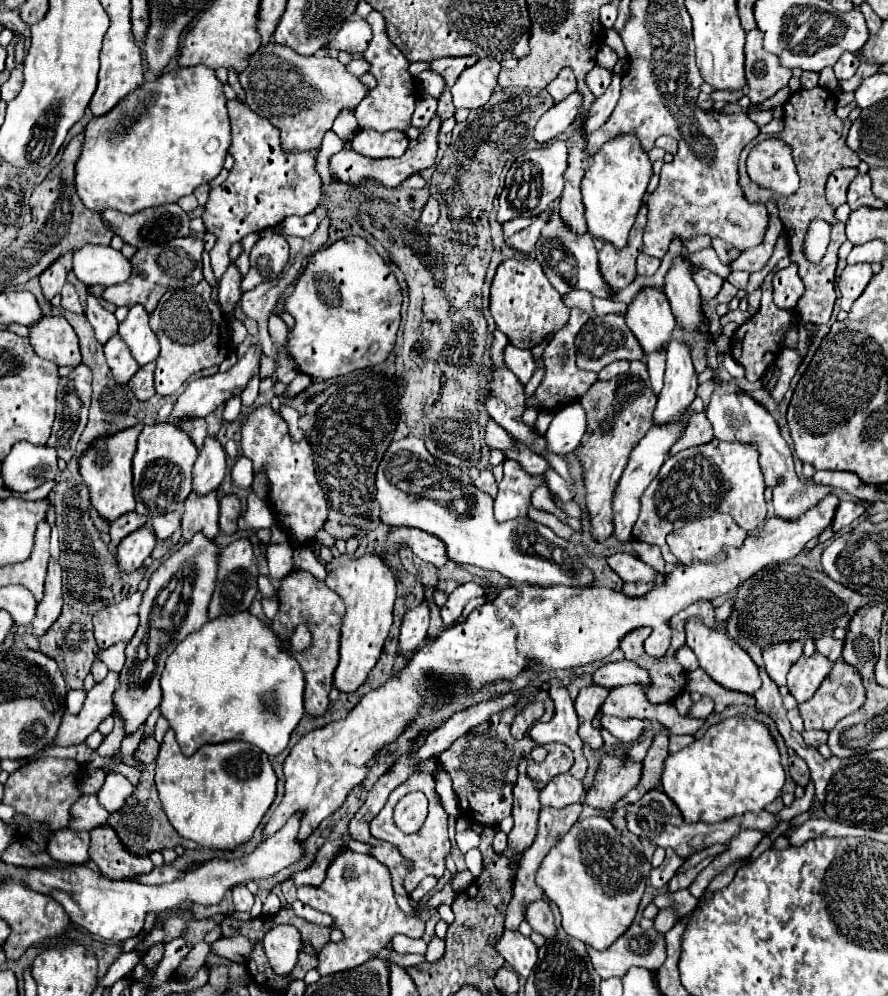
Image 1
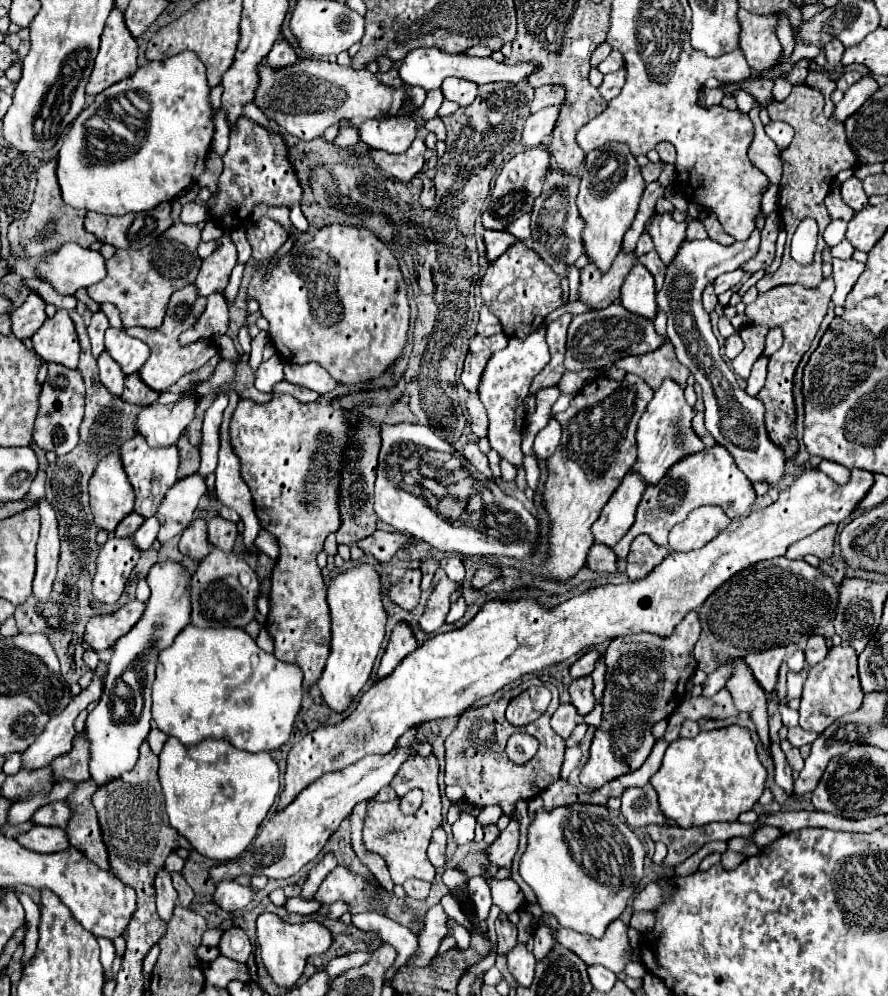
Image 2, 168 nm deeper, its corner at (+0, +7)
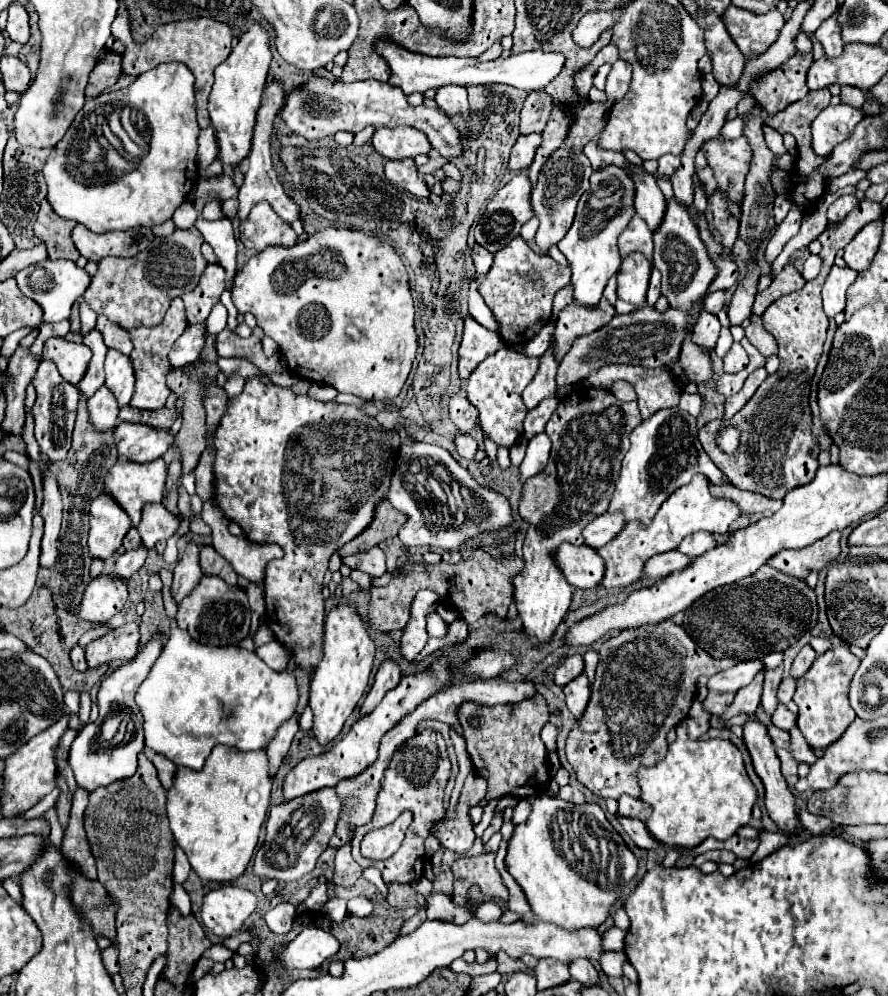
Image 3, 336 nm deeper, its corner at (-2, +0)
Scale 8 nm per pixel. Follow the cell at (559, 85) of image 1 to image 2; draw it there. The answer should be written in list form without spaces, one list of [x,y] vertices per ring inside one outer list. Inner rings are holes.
[[[540,86],[534,90],[534,100],[530,104],[530,114],[546,108],[556,106],[564,102],[564,90],[560,86]]]

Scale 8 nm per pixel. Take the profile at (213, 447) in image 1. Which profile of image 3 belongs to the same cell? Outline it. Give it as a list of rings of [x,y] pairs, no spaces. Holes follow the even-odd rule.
[[[160,505],[144,507],[144,519],[136,527],[142,535],[142,541],[152,549],[158,541],[168,541],[180,529],[180,517],[170,513],[168,509],[160,509]]]

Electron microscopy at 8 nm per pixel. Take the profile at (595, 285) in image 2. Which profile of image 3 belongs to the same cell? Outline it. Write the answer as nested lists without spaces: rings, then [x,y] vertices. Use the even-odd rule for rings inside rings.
[[[600,299],[600,303],[596,307],[584,307],[578,303],[570,303],[568,307],[564,307],[556,319],[556,359],[560,361],[568,349],[572,347],[572,341],[580,335],[588,335],[600,327],[604,327],[604,323],[608,323],[608,319],[612,319],[612,315],[616,315],[614,307],[610,305],[608,299]]]

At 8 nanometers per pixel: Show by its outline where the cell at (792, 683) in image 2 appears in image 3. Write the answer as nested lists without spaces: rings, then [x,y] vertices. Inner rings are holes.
[[[778,705],[776,713],[772,715],[772,723],[780,729],[792,729],[792,727],[796,727],[796,715],[792,711],[788,711],[786,705]]]

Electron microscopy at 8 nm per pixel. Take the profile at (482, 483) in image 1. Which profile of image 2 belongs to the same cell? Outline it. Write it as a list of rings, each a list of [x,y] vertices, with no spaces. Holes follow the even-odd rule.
[[[466,442],[466,444],[462,446],[462,456],[464,456],[476,470],[480,470],[480,472],[486,474],[486,476],[492,476],[490,468],[488,468],[488,458],[480,452],[480,448],[478,448],[476,442]]]

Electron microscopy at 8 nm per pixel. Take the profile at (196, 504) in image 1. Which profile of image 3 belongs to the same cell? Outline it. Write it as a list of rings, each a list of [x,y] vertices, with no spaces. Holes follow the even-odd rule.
[[[188,541],[186,543],[186,551],[182,555],[182,559],[176,563],[174,567],[174,583],[172,583],[172,591],[176,601],[180,603],[184,599],[184,595],[188,595],[198,581],[202,579],[202,569],[200,569],[200,545],[196,541]]]

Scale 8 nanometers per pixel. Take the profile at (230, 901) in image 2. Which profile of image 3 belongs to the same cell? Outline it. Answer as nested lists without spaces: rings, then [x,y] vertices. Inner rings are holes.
[[[224,885],[212,889],[202,901],[202,923],[218,937],[228,937],[238,931],[242,923],[256,909],[256,895],[248,889]]]

